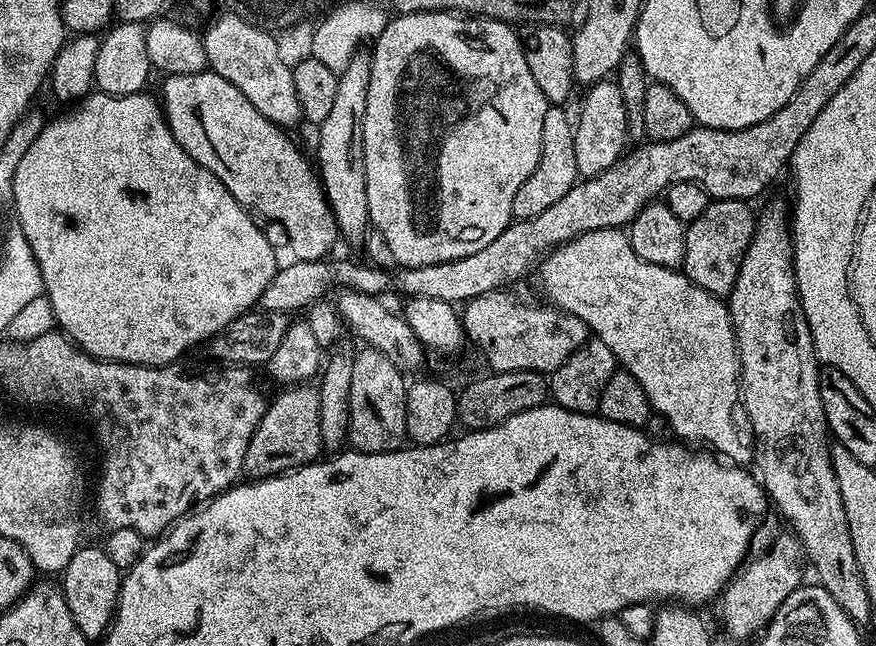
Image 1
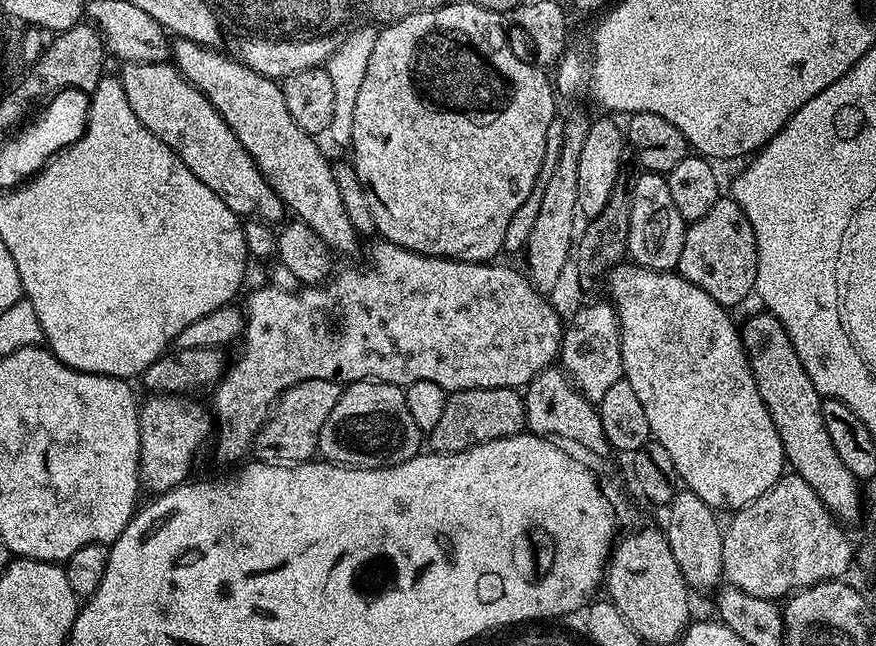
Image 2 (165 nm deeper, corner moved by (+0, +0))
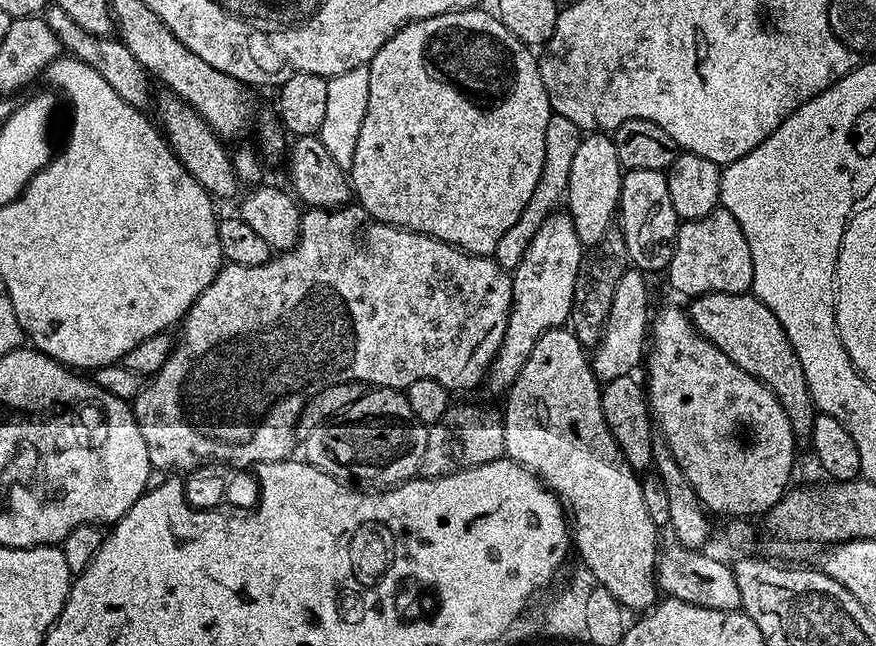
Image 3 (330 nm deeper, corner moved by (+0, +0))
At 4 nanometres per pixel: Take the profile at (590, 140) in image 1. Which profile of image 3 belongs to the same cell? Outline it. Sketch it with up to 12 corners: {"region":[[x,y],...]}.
{"region":[[585,135],[566,211],[581,244],[598,243],[620,206],[615,139]]}

